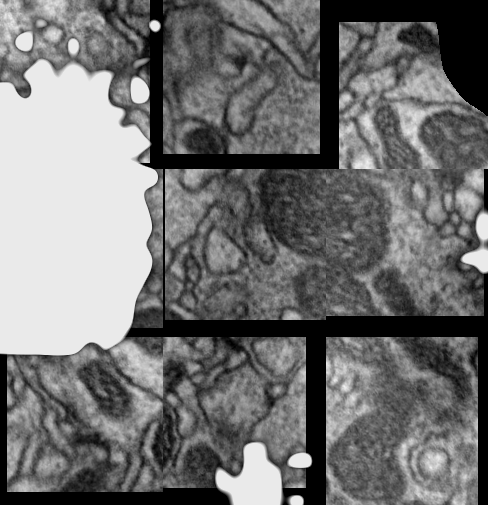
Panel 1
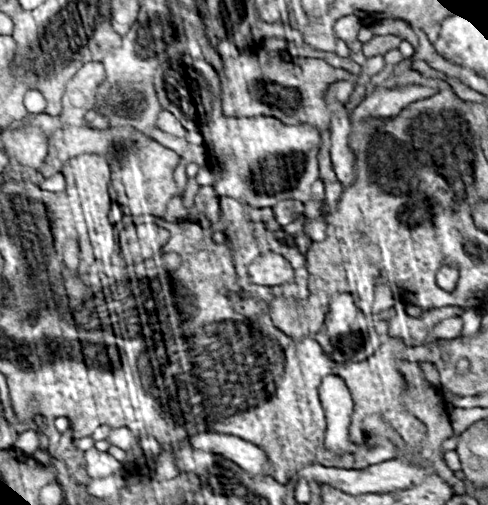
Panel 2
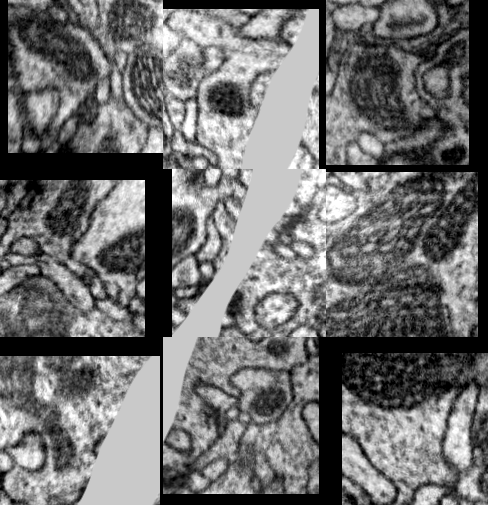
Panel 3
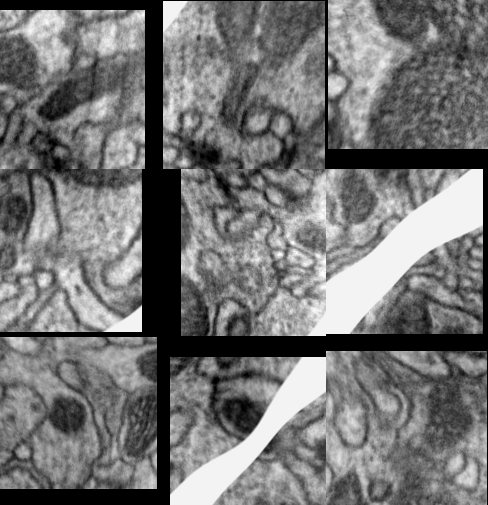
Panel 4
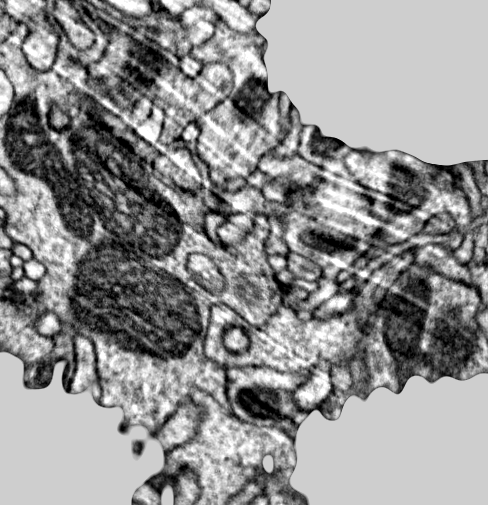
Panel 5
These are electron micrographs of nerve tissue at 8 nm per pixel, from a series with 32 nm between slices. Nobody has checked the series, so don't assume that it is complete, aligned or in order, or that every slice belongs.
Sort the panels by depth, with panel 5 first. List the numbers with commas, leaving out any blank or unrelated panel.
5, 4, 3, 2, 1

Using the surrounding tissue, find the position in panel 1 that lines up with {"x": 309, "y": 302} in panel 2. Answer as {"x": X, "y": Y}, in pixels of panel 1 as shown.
{"x": 214, "y": 200}

